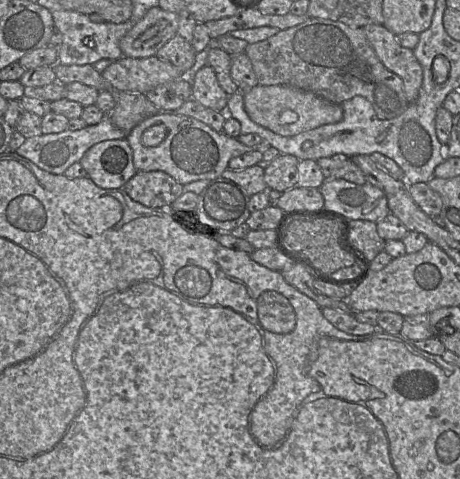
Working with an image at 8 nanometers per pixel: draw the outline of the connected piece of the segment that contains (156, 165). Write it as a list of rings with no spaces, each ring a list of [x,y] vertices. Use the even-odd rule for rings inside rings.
[[[162,113],[135,126],[125,139],[133,151],[137,171],[163,171],[182,185],[197,180],[213,180],[222,175],[233,157],[250,151],[263,153],[269,143],[246,146],[237,138],[213,130],[207,124],[186,115]]]

